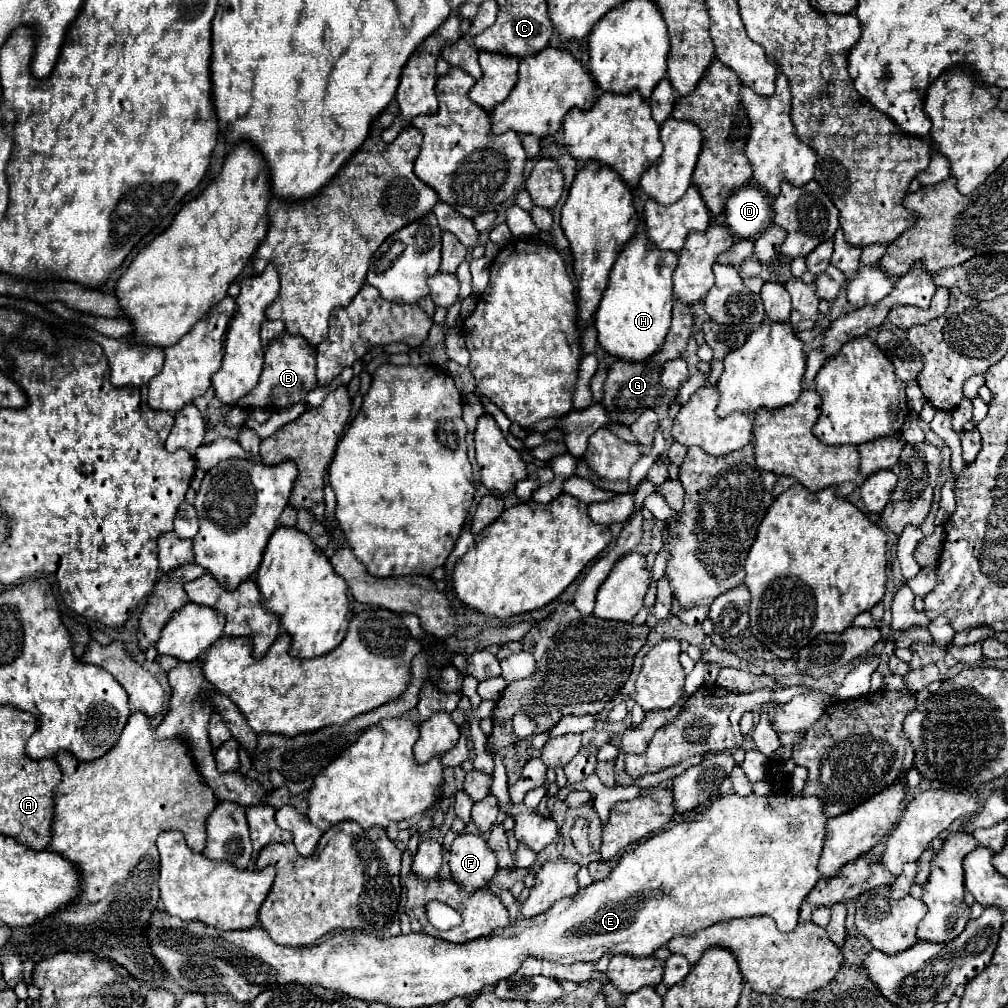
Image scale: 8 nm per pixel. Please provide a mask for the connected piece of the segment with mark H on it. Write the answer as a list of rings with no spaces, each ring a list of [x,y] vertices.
[[[638,233],[632,237],[632,241],[628,241],[610,271],[610,281],[594,321],[598,343],[608,355],[632,363],[644,363],[660,351],[672,321],[672,273],[676,265],[678,255],[652,249],[644,233]]]

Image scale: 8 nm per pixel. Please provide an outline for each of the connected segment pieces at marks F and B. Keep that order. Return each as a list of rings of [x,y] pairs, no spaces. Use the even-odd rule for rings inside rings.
[[[462,833],[450,849],[450,875],[466,893],[484,889],[496,875],[496,855],[490,853],[482,835]]]
[[[282,333],[274,341],[270,341],[264,355],[264,371],[258,385],[238,401],[240,407],[260,407],[260,409],[282,409],[296,403],[306,403],[306,395],[316,389],[316,349],[304,341],[304,337],[294,337],[290,333]]]

